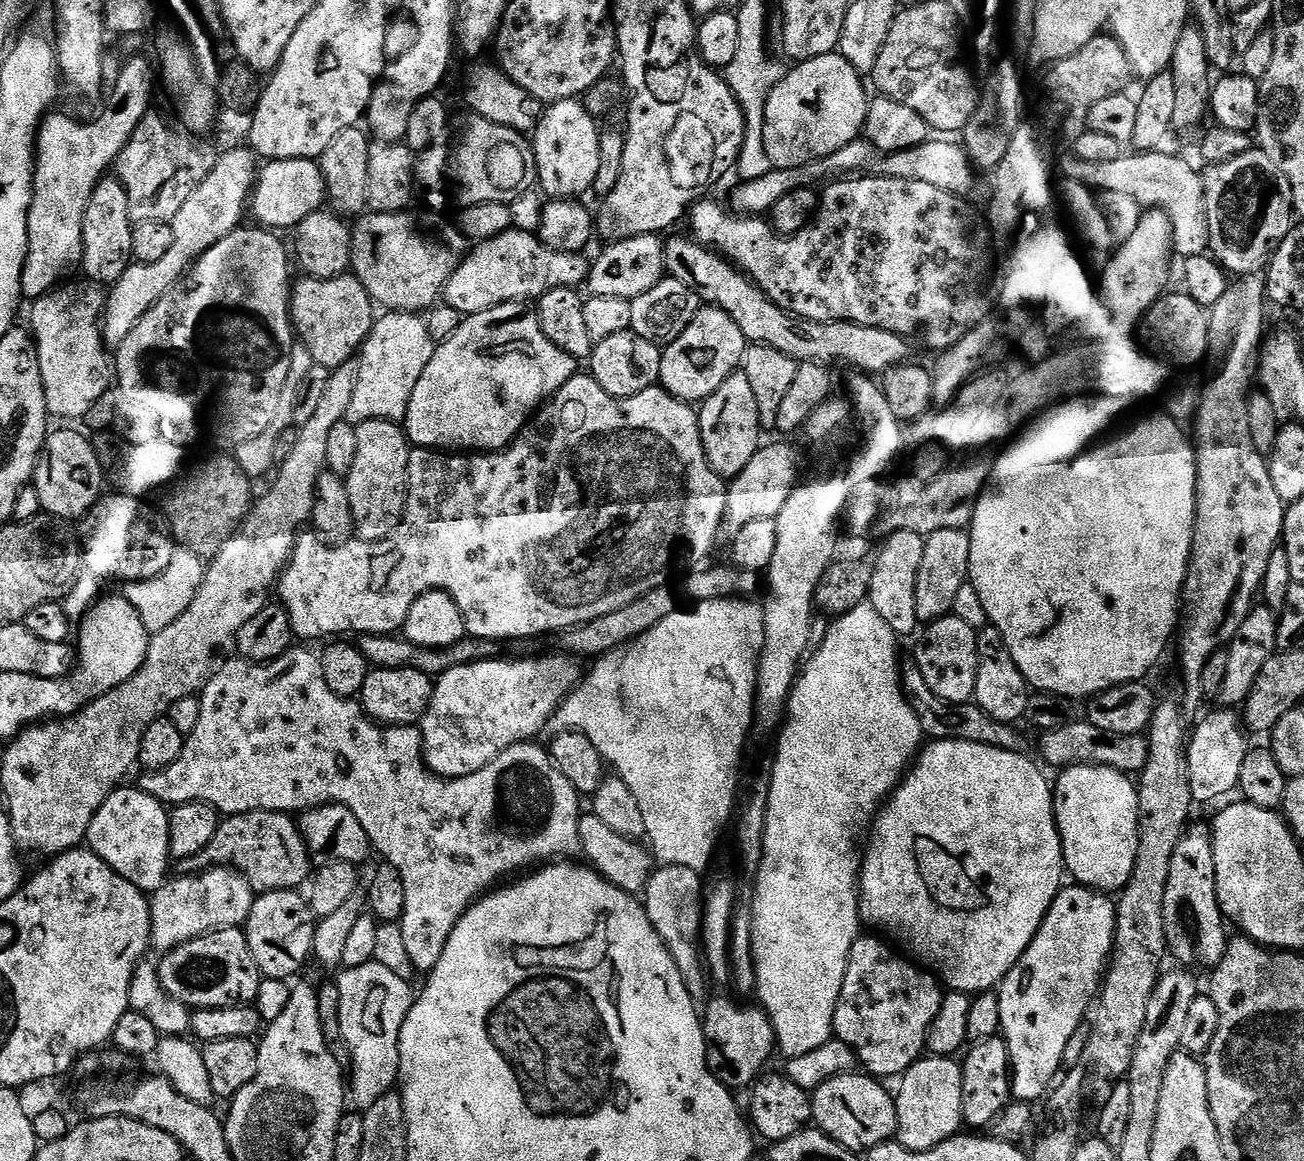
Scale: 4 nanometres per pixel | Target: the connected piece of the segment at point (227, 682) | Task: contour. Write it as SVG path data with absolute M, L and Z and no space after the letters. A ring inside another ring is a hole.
M293 646L288 649L286 654L282 654L277 660L271 660L268 664L253 664L251 660L233 658L233 660L226 661L221 668L219 665L209 675L199 693L202 714L198 714L198 726L194 726L192 733L186 737L178 762L174 762L163 772L149 772L141 775L138 786L165 806L202 802L215 808L225 817L237 816L243 812L303 814L309 808L321 808L324 804L346 806L354 814L354 818L358 818L358 822L362 822L362 830L366 830L373 849L377 853L380 851L379 859L383 863L394 866L394 870L398 870L398 874L402 874L402 887L406 889L406 906L398 925L401 928L403 945L406 946L415 971L427 974L432 971L438 958L442 958L442 950L446 946L454 926L471 906L473 900L481 894L493 891L501 882L507 881L525 870L535 869L537 866L555 861L557 858L572 858L575 857L572 855L580 852L580 817L582 815L580 803L582 803L582 797L553 766L551 755L545 749L543 752L536 742L510 746L506 750L502 750L502 754L498 754L498 758L494 758L494 762L482 766L482 770L478 770L474 774L459 776L453 780L428 771L428 765L424 763L424 738L420 734L419 727L413 725L385 727L377 724L367 716L361 703L347 696L334 694L334 690L330 690L330 686L326 686L320 656L317 653L307 652L304 648L307 647Z

